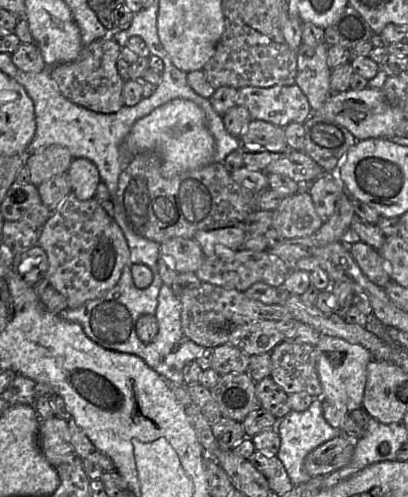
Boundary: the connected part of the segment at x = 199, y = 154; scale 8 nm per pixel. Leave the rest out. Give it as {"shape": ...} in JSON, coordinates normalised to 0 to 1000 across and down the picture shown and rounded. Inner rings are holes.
{"shape":[[[431,197],[338,239],[299,288],[297,308],[326,318],[353,304],[385,306],[397,318],[392,348],[414,360],[520,328],[525,298],[525,278],[505,256],[498,221],[466,201]]]}

